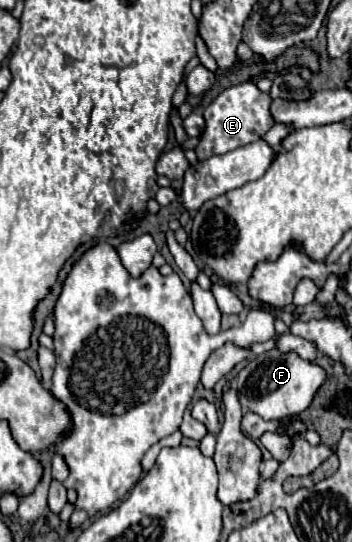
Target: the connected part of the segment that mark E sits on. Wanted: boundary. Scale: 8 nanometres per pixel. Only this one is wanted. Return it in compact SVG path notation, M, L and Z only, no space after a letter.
M245 81L239 85L227 87L223 93L219 93L209 103L209 107L203 111L205 127L203 127L199 145L195 147L197 159L205 161L213 155L223 155L223 153L229 153L237 147L243 147L243 145L249 145L257 139L261 139L275 125L275 119L269 111L271 103L273 103L271 95L259 91L253 81Z

